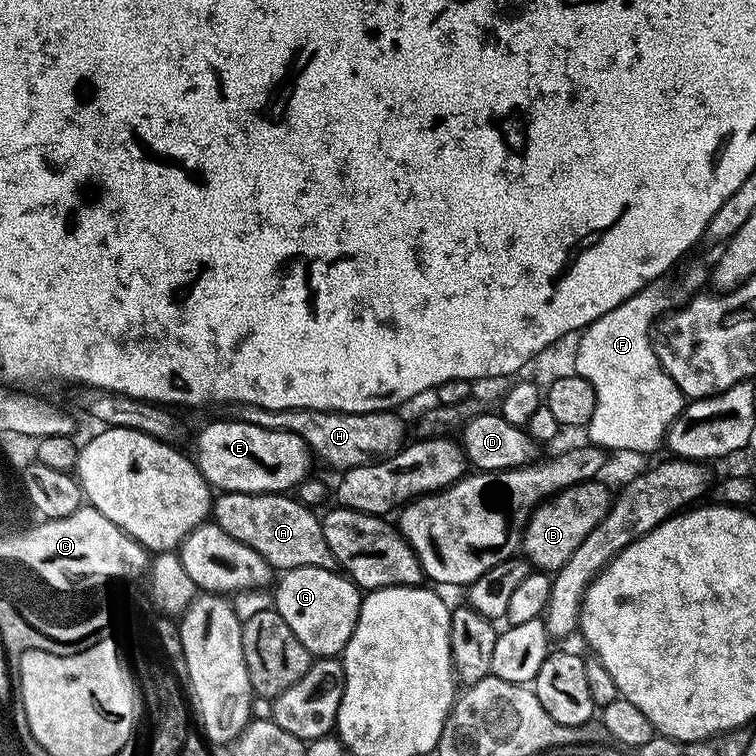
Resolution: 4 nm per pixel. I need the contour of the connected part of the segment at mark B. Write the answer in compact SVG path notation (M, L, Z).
M596 479L574 484L549 497L532 513L524 528L522 552L529 565L554 574L568 561L570 554L586 542L586 534L606 518L613 493Z

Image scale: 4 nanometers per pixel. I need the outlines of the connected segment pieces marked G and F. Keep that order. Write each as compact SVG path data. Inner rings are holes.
M302 566L301 568L289 568L274 588L274 610L294 630L294 638L306 646L306 650L316 658L336 658L344 651L344 647L350 642L354 634L354 626L360 617L361 589L357 588L353 580L347 575L331 568L315 568L314 566Z
M700 260L686 265L681 272L676 271L651 280L645 288L626 298L626 302L581 331L576 375L586 378L596 395L594 418L586 426L587 443L612 452L636 450L647 454L665 447L670 426L682 414L686 397L660 365L652 331L661 315L660 308L684 307L710 280L709 265Z

